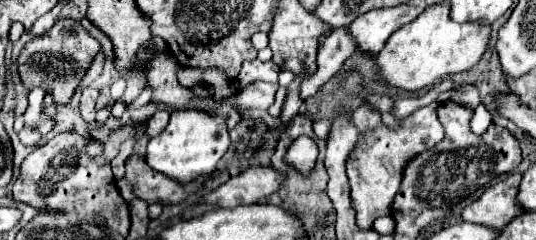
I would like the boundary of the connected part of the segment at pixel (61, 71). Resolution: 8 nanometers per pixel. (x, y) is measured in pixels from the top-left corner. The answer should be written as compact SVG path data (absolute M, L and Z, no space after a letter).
M61 20L51 30L47 30L43 36L31 40L23 48L23 52L19 56L21 80L27 90L41 86L45 92L53 92L55 102L67 102L73 96L77 84L85 76L85 72L97 52L99 52L97 40L93 40L89 36L89 32L83 30L81 24L71 22L71 20Z

